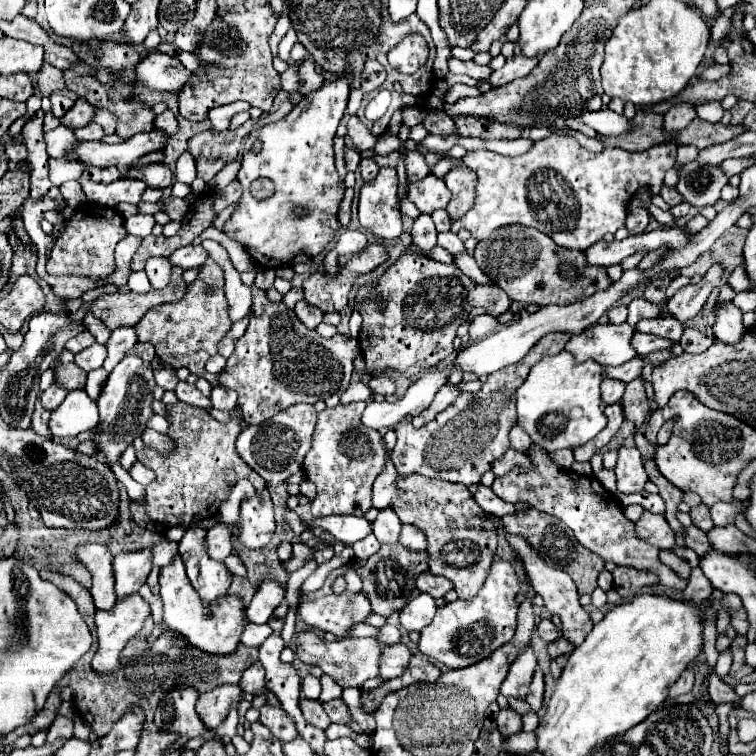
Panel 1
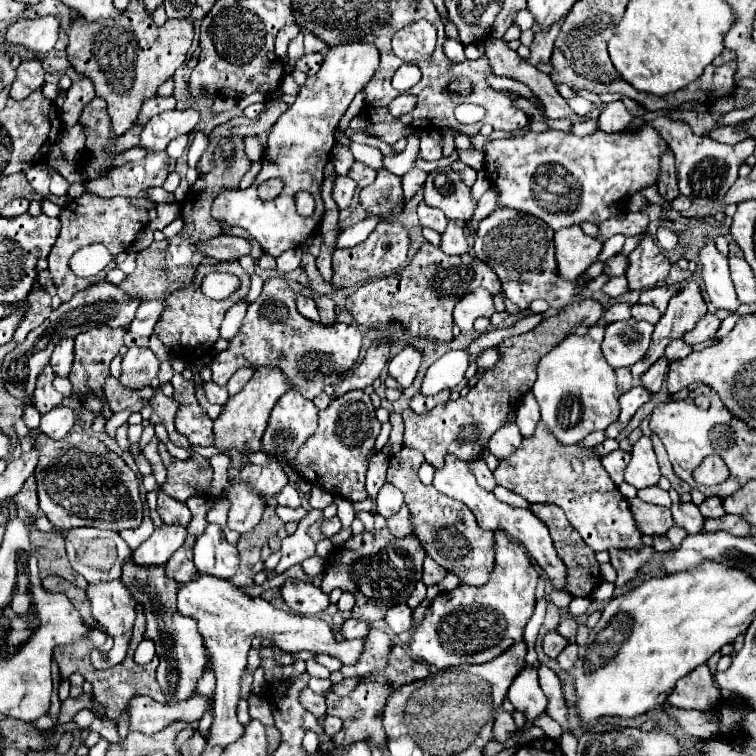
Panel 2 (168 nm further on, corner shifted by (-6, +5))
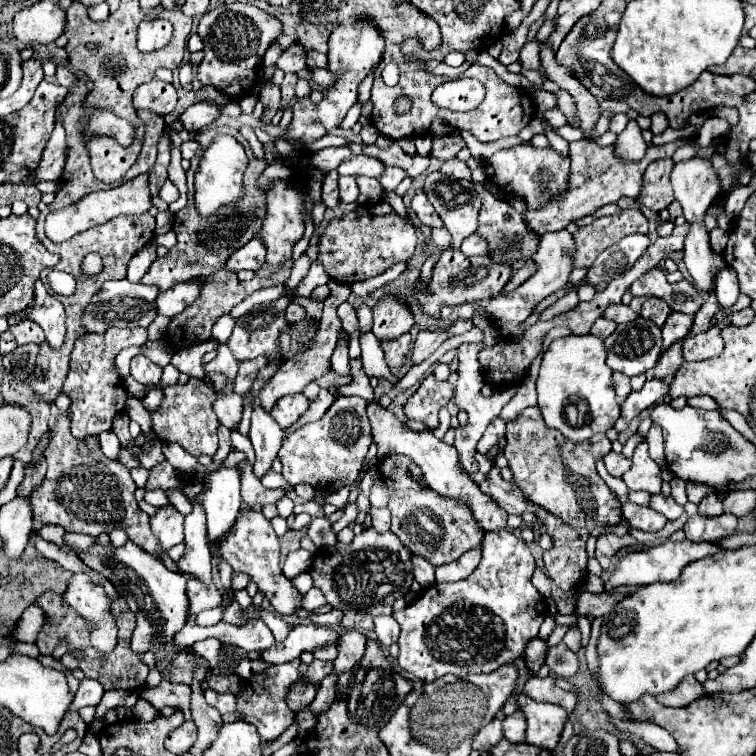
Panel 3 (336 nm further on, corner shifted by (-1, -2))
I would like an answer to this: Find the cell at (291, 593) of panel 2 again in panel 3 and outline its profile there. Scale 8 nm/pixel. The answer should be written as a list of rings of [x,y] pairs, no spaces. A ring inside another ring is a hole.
[[[247,508],[241,510],[235,518],[235,524],[231,530],[215,542],[213,548],[215,554],[219,554],[223,560],[231,564],[235,572],[245,572],[251,582],[257,584],[257,588],[267,596],[267,600],[273,604],[273,608],[281,614],[293,614],[295,608],[301,606],[303,594],[295,590],[291,580],[287,580],[279,566],[279,538],[271,526],[271,522],[263,516],[263,512]]]

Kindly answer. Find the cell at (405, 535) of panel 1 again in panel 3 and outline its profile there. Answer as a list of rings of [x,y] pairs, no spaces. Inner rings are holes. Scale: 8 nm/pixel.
[[[371,506],[371,526],[377,532],[387,532],[389,530],[389,522],[391,522],[391,514],[387,508],[373,508]]]

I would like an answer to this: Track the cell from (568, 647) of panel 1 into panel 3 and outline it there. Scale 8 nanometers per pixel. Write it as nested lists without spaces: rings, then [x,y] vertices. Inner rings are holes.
[[[535,638],[531,640],[527,646],[525,646],[525,664],[529,668],[529,672],[537,674],[541,664],[545,662],[545,656],[547,656],[547,646],[545,646],[545,640],[541,638]]]

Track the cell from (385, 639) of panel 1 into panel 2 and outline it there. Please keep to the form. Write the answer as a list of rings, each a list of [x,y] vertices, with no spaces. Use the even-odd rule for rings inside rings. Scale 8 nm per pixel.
[[[348,619],[344,623],[344,627],[342,627],[342,633],[344,633],[346,639],[356,639],[356,637],[366,639],[364,635],[368,635],[370,629],[372,629],[370,621],[364,621],[364,619]]]

